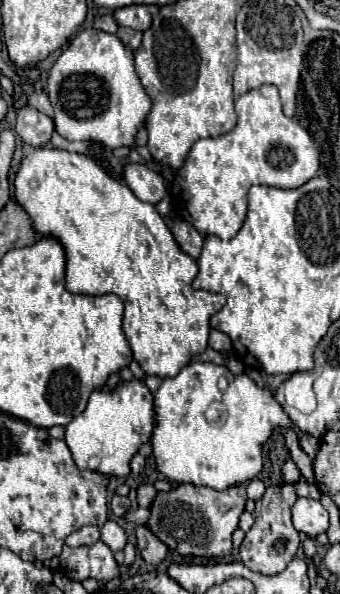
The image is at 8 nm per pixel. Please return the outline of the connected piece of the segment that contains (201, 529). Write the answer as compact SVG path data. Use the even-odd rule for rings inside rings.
M179 485L169 493L157 493L151 505L147 527L179 555L191 557L225 557L231 553L231 533L237 529L239 515L245 509L247 493L243 485L215 491L209 487Z

